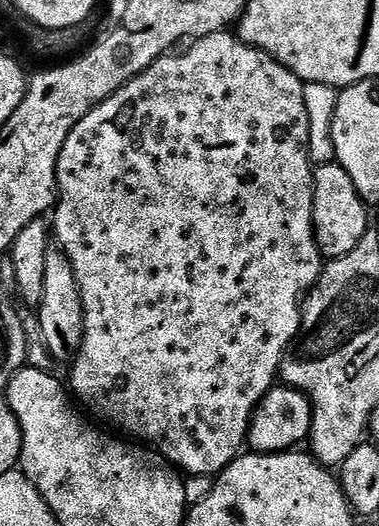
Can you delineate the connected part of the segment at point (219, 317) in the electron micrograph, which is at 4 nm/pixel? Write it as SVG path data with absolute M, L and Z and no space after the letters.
M230 30L218 31L212 35L196 39L188 47L191 47L188 51L180 50L178 53L168 53L153 65L149 65L149 69L142 71L136 79L128 81L120 91L110 95L105 102L98 103L78 123L73 129L73 133L69 133L69 137L61 149L61 157L57 161L59 193L53 208L53 216L55 215L55 223L53 219L53 239L57 244L58 250L67 255L67 259L73 267L73 273L77 277L77 285L81 293L81 305L83 306L83 344L79 350L79 356L73 360L69 367L69 370L71 370L69 387L73 392L74 398L80 404L83 402L96 415L94 418L100 424L108 423L108 425L103 425L108 428L116 427L117 430L124 431L124 433L119 432L124 436L130 437L140 444L150 445L172 467L180 472L186 473L188 476L210 475L218 477L233 460L239 458L247 442L247 430L251 424L252 413L257 409L257 405L262 399L270 393L271 388L276 386L277 380L280 378L279 366L283 363L283 354L295 342L299 333L299 323L303 319L301 308L305 302L305 296L319 279L319 275L325 266L325 260L319 253L319 246L315 240L315 226L313 225L315 173L311 154L307 151L307 146L309 145L309 113L305 113L303 80L298 79L289 69L285 69L285 65L281 65L273 57L269 57L269 53L265 53L256 47L245 45L240 41L238 34L232 33Z

